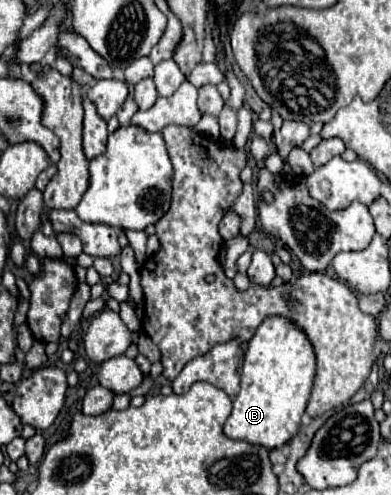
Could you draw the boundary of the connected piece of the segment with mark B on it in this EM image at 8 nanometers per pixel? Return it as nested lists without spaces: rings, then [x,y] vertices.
[[[268,317],[248,341],[242,367],[242,387],[234,399],[232,415],[224,423],[224,435],[234,441],[262,445],[268,451],[290,443],[298,433],[314,373],[314,351],[304,331],[286,317]]]

